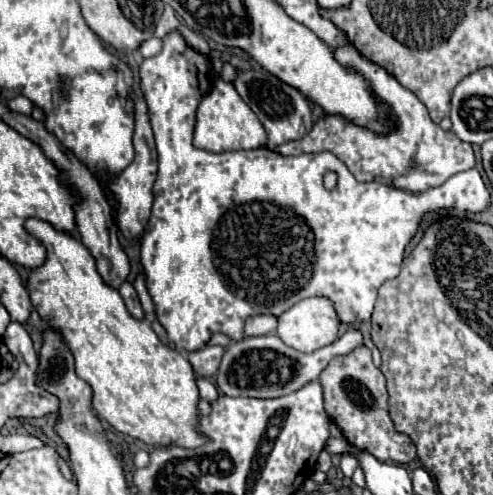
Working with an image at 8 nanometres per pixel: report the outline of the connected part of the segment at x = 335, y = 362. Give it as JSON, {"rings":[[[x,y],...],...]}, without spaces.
{"rings":[[[361,346],[347,356],[333,358],[319,374],[319,382],[323,386],[325,412],[343,430],[347,442],[363,452],[373,454],[381,462],[393,460],[397,464],[409,464],[415,460],[415,444],[411,438],[407,438],[407,434],[397,432],[393,420],[389,418],[385,376],[373,366],[371,350],[367,346]]]}

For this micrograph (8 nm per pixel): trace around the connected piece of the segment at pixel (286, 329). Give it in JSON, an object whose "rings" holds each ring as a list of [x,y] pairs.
{"rings":[[[313,296],[297,302],[291,306],[287,312],[279,316],[279,326],[277,326],[277,336],[291,348],[299,352],[313,352],[317,348],[323,348],[337,340],[339,334],[339,318],[333,308],[333,302],[325,296]]]}

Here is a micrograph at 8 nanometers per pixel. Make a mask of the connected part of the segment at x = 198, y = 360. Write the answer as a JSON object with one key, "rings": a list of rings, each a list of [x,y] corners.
{"rings":[[[205,346],[201,350],[195,350],[195,352],[189,352],[187,358],[195,370],[197,376],[201,378],[211,378],[219,364],[221,364],[221,356],[223,356],[225,348],[223,346]]]}

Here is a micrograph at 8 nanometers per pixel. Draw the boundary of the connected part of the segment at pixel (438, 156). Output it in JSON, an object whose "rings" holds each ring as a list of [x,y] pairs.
{"rings":[[[351,44],[339,46],[333,50],[335,60],[349,70],[359,72],[371,86],[373,96],[379,100],[381,106],[387,106],[391,118],[385,120],[385,132],[373,132],[355,122],[339,116],[339,114],[325,114],[319,118],[311,132],[305,138],[295,140],[293,144],[277,146],[275,150],[283,156],[297,156],[297,154],[317,154],[317,152],[331,152],[335,154],[349,172],[359,182],[381,182],[387,186],[395,186],[401,190],[409,190],[413,194],[425,192],[429,188],[441,186],[449,176],[469,170],[475,166],[475,154],[469,142],[459,140],[451,130],[441,130],[427,114],[427,108],[419,102],[419,98],[403,88],[389,72],[381,66],[373,64],[371,60],[363,58]]]}

